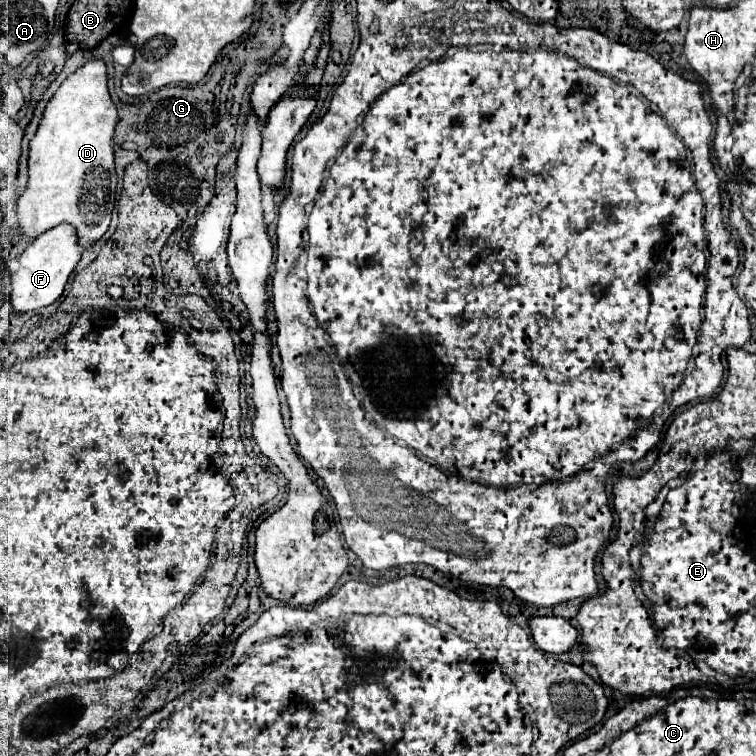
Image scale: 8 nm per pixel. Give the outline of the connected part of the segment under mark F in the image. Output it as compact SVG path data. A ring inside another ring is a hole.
M61 223L61 225L45 231L43 235L39 235L33 241L33 245L19 255L17 273L13 273L13 275L7 273L7 277L11 279L9 301L13 305L13 311L25 313L25 311L35 311L39 307L55 303L61 297L71 271L81 261L83 251L85 251L85 247L83 247L77 231L69 223Z

